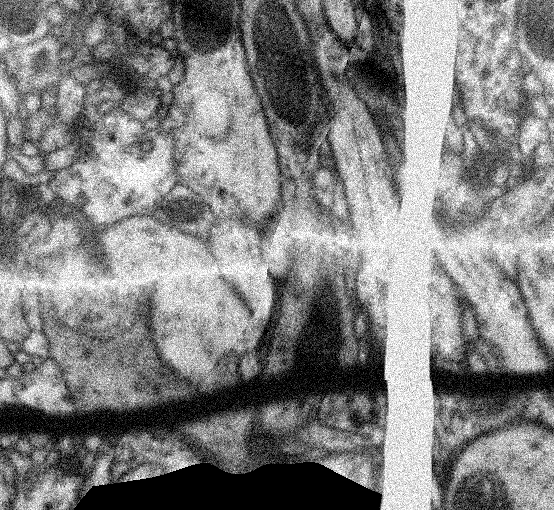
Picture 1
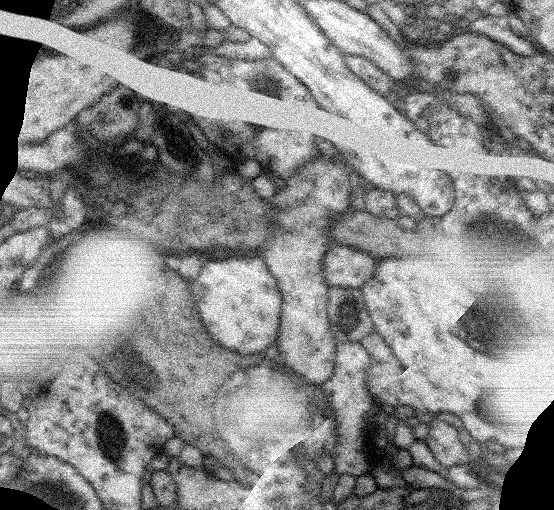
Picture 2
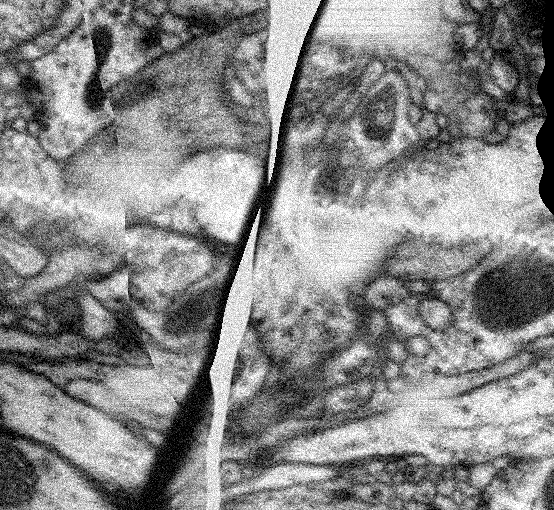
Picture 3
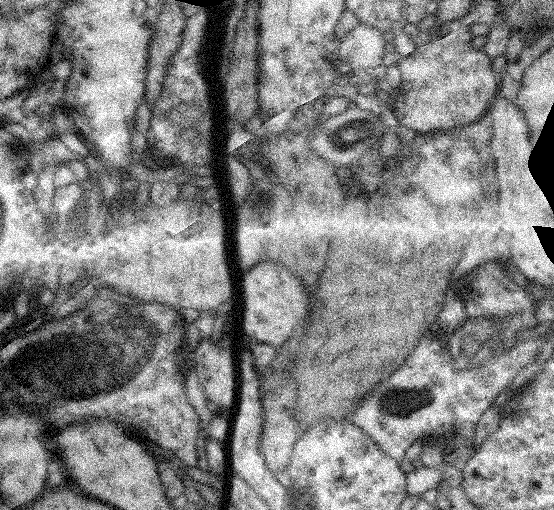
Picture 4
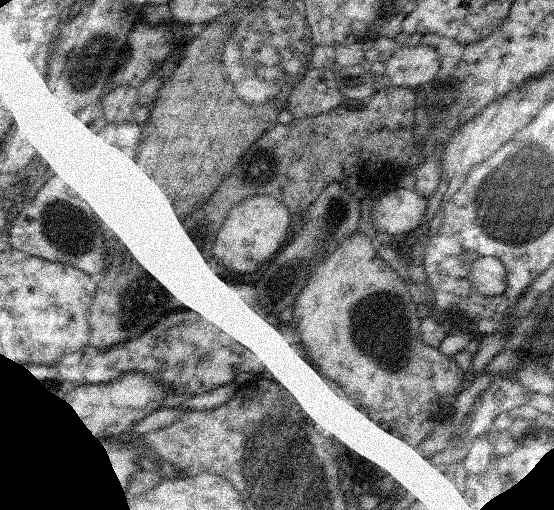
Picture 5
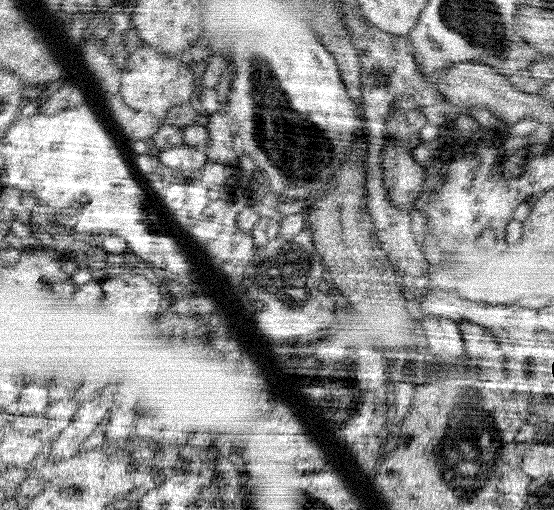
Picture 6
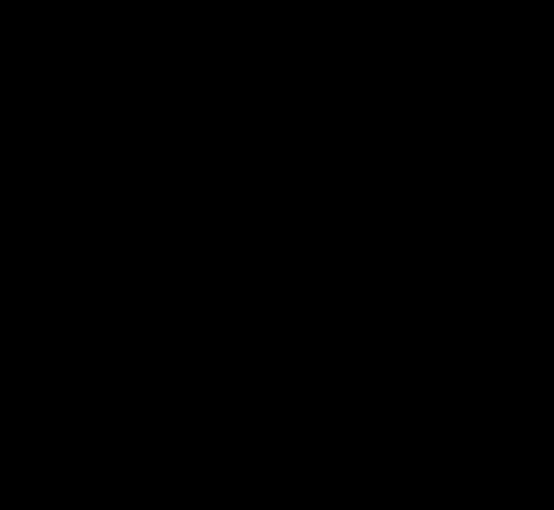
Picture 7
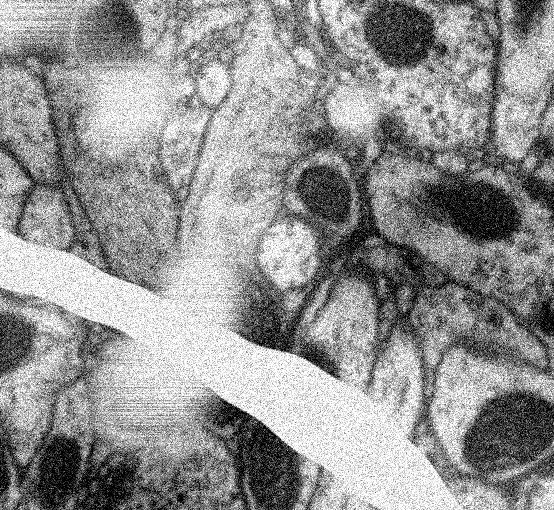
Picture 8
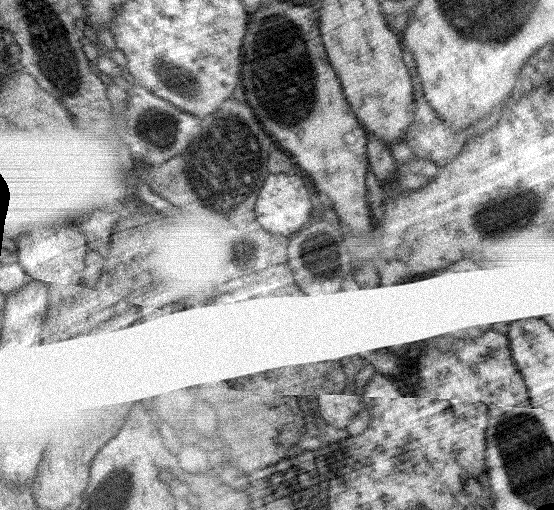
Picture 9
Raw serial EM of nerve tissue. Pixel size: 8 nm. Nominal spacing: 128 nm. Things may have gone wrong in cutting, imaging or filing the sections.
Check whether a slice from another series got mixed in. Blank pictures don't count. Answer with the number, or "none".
6

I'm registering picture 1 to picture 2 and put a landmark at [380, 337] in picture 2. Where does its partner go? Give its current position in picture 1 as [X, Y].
[185, 175]

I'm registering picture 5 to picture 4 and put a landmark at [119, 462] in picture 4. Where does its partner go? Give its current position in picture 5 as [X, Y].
[179, 504]

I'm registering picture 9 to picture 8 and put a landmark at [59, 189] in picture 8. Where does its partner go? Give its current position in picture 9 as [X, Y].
[27, 295]

